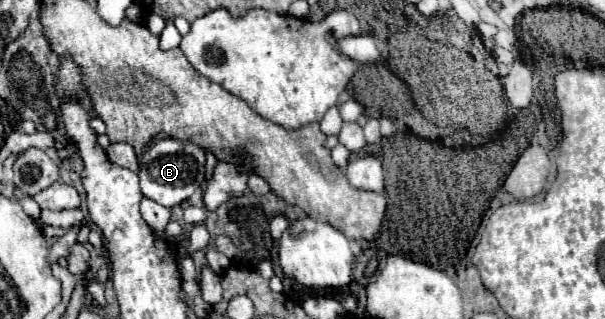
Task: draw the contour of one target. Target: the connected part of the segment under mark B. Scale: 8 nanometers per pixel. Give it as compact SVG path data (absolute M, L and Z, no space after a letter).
M161 139L139 157L141 193L163 207L175 207L187 201L205 181L205 149L193 141Z

